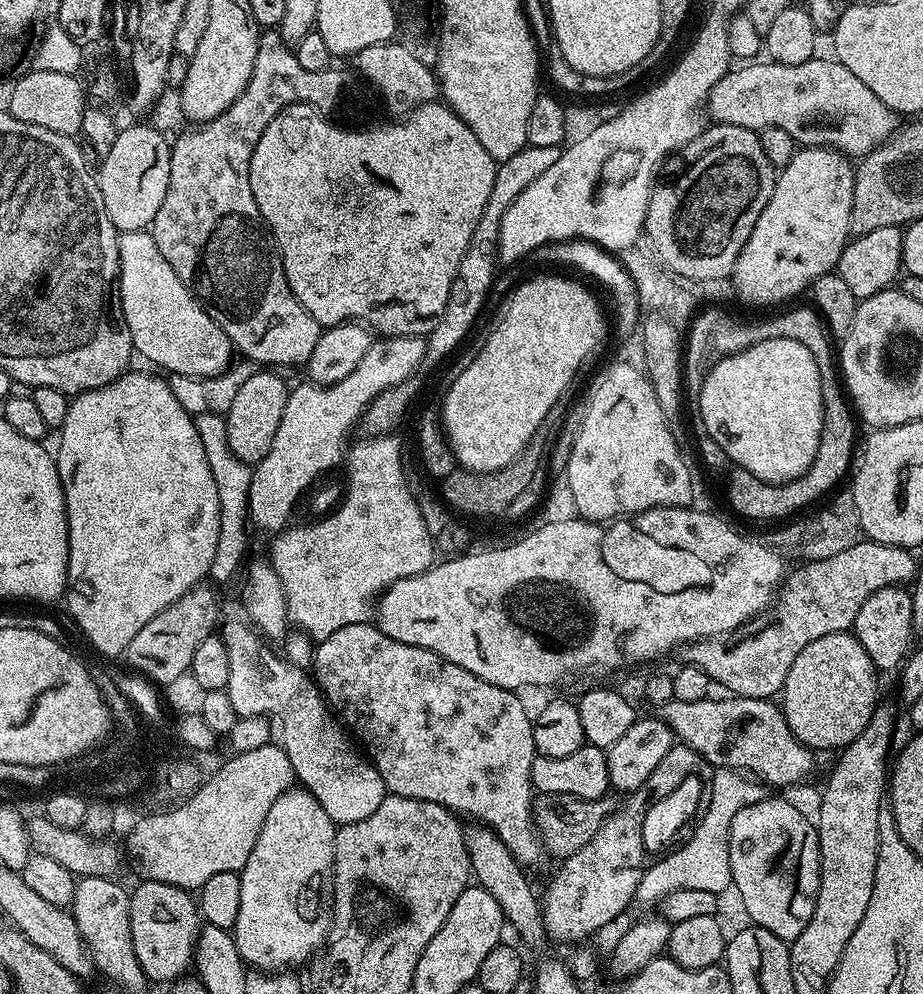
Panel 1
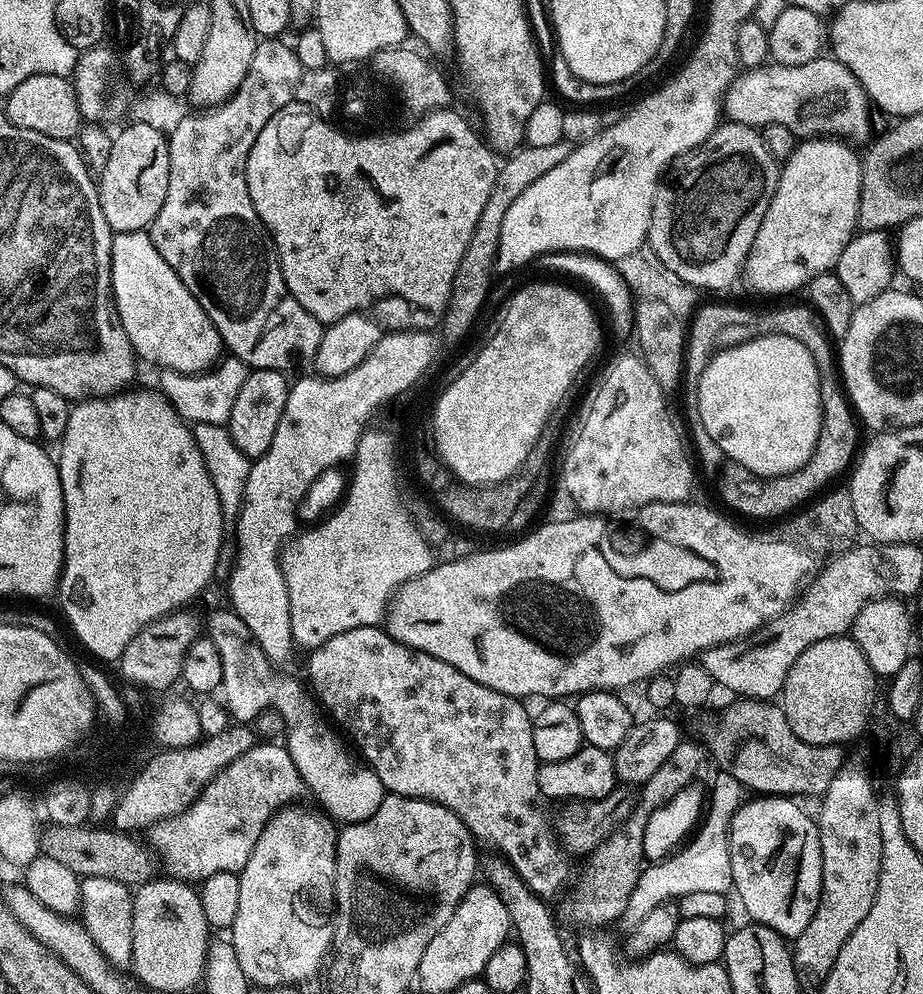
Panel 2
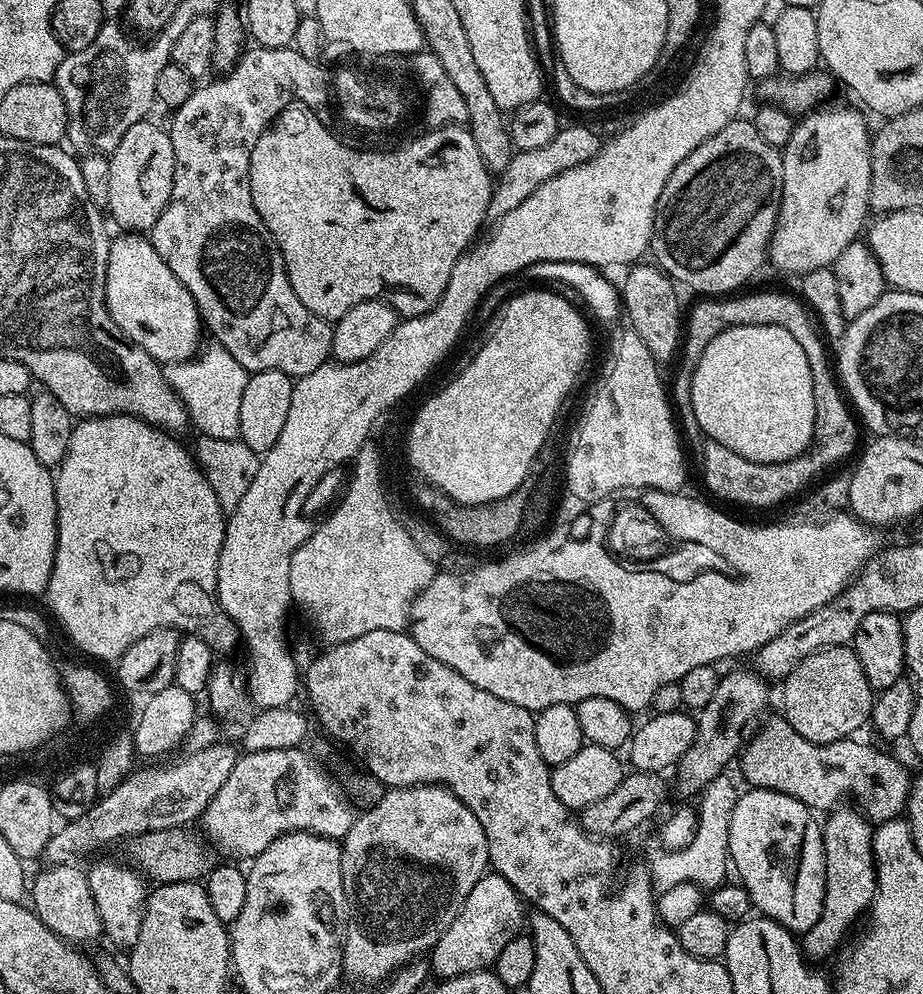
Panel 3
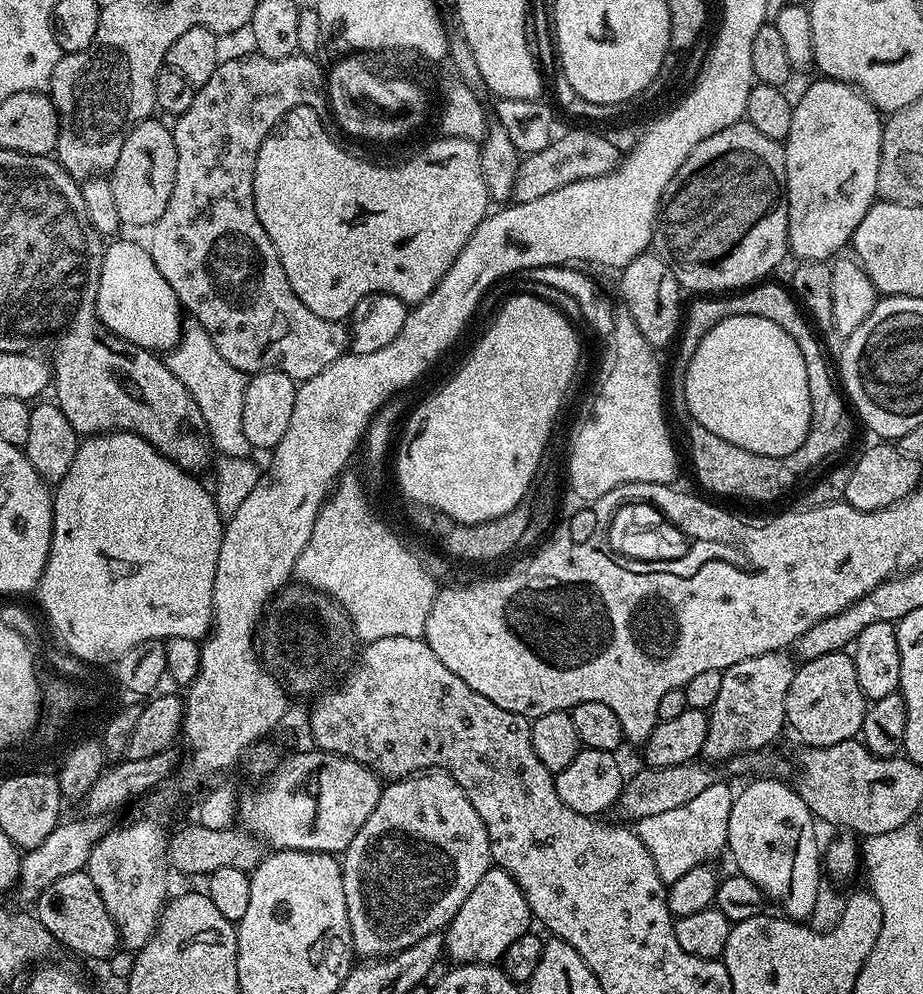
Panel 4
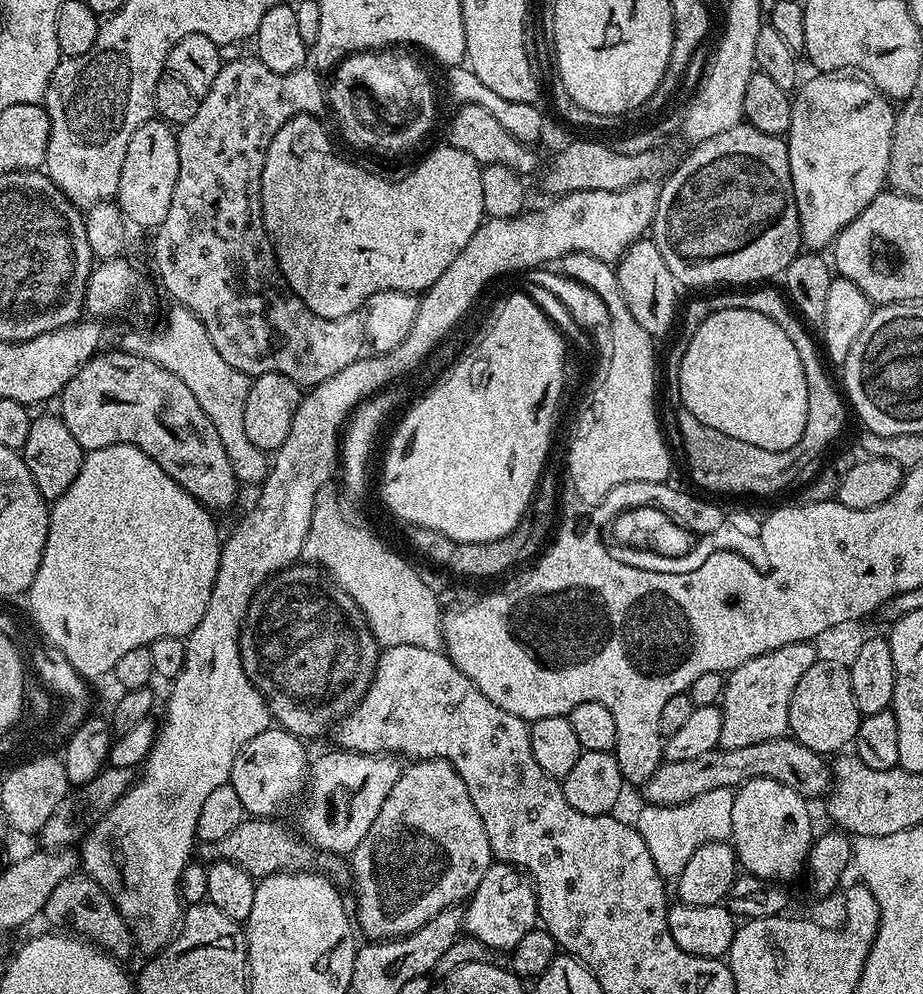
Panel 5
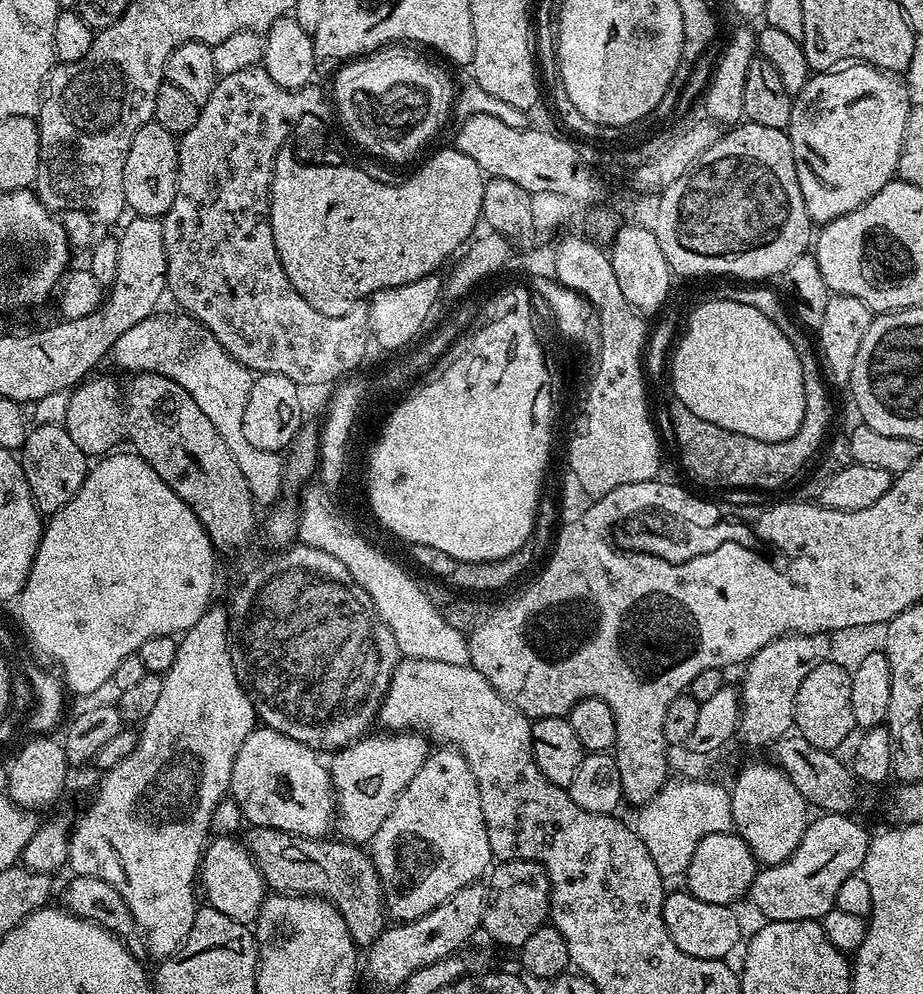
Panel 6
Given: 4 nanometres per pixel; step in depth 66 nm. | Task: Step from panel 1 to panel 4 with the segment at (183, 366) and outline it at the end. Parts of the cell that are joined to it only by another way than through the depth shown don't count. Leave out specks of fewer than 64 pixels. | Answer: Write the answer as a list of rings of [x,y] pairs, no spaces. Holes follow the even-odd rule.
[[[113,239],[105,247],[99,275],[96,313],[100,323],[115,336],[148,351],[168,352],[180,340],[184,314],[180,300],[154,264],[147,247],[132,240]]]

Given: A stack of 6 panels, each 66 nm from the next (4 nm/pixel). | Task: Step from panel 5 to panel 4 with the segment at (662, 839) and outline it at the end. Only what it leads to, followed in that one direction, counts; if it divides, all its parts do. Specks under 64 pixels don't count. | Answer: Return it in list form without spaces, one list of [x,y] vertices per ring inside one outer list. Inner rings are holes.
[[[717,782],[706,786],[706,790],[702,790],[702,794],[698,794],[698,798],[686,802],[686,806],[678,806],[678,810],[669,812],[667,816],[663,817],[662,824],[665,824],[668,828],[644,826],[641,827],[644,829],[639,829],[640,841],[644,843],[646,850],[650,850],[650,854],[654,858],[654,866],[658,866],[658,874],[663,880],[671,882],[682,878],[682,874],[686,874],[686,870],[694,870],[694,866],[715,861],[715,856],[719,852],[725,851],[728,842],[728,815],[732,809],[733,799],[733,789],[728,789],[723,782]]]

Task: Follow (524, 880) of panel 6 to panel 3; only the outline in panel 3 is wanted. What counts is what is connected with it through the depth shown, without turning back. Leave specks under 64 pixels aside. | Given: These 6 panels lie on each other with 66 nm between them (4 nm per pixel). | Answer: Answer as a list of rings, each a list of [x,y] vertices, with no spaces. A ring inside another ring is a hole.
[[[489,871],[470,890],[466,902],[460,908],[460,912],[450,922],[450,926],[442,934],[442,938],[436,940],[430,953],[430,968],[436,972],[440,978],[449,976],[461,976],[467,972],[478,972],[488,970],[493,967],[502,954],[502,949],[506,947],[506,942],[510,942],[515,936],[521,935],[520,923],[525,923],[525,905],[522,903],[520,895],[502,878],[497,872]]]

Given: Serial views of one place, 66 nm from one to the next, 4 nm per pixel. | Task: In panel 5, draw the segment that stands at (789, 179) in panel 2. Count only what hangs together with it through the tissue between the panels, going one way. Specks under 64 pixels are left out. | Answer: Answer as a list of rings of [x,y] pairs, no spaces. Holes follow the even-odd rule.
[[[812,74],[807,80],[808,77],[791,97],[792,121],[786,133],[786,143],[794,202],[800,219],[800,239],[809,249],[824,250],[843,228],[850,226],[850,222],[870,206],[870,202],[874,202],[879,192],[885,191],[897,109],[893,101],[867,79],[852,74]]]

